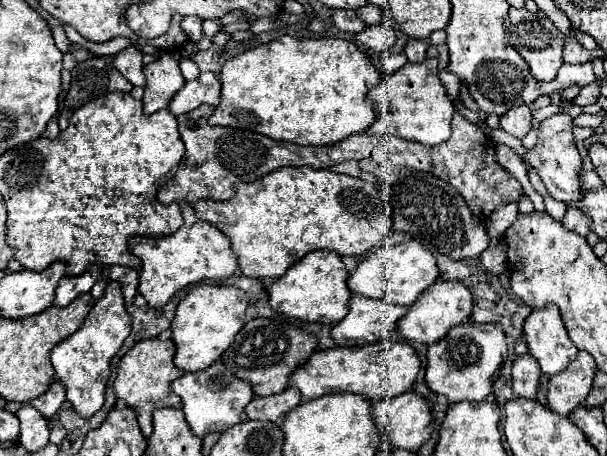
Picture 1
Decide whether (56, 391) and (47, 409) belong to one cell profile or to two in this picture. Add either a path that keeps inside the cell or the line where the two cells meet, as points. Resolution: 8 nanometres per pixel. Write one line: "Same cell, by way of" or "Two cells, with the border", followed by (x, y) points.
Same cell, by way of (56, 401)

